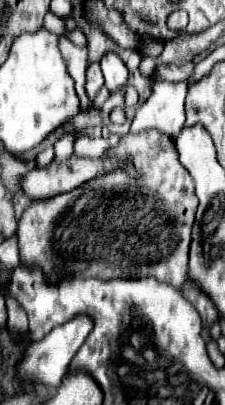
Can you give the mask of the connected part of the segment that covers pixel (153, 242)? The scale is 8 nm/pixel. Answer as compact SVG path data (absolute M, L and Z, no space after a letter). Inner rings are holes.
M162 135L162 149L158 153L146 153L134 159L136 171L142 179L130 179L124 171L92 179L74 191L32 201L18 221L18 249L20 263L24 267L40 267L50 283L62 283L72 277L98 277L98 279L140 279L154 277L176 289L182 287L182 279L188 273L188 247L198 197L194 195L194 183L190 173L178 163L172 141Z

